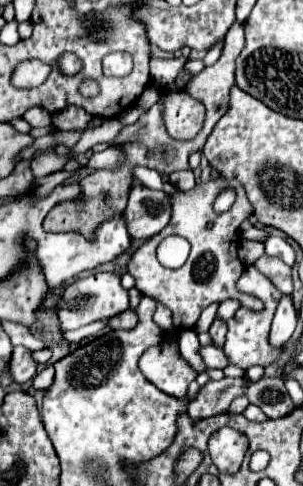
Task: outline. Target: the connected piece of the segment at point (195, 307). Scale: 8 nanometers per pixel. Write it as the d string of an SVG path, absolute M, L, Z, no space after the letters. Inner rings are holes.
M209 180L207 184L201 182L197 184L193 190L189 192L179 192L175 196L171 196L173 202L173 216L171 222L167 224L167 228L163 228L159 234L155 234L151 240L147 240L131 258L129 262L129 274L135 276L135 288L149 296L155 298L157 302L165 304L171 312L173 312L173 324L175 324L175 332L179 332L179 328L193 328L199 314L203 312L203 308L207 308L213 302L223 302L223 300L237 300L241 306L261 312L261 302L257 298L245 296L241 294L235 284L243 272L243 262L237 256L237 248L239 248L239 224L243 220L247 220L253 210L249 200L245 200L245 192L241 188L241 184L237 184L237 180ZM225 188L233 188L235 190L235 204L231 206L231 210L217 214L213 210L213 202L219 196L221 190ZM213 222L217 228L207 228L207 224ZM167 236L183 236L189 244L191 244L191 254L187 258L187 262L177 268L177 270L169 270L163 268L155 256L155 250L159 246L159 242Z

